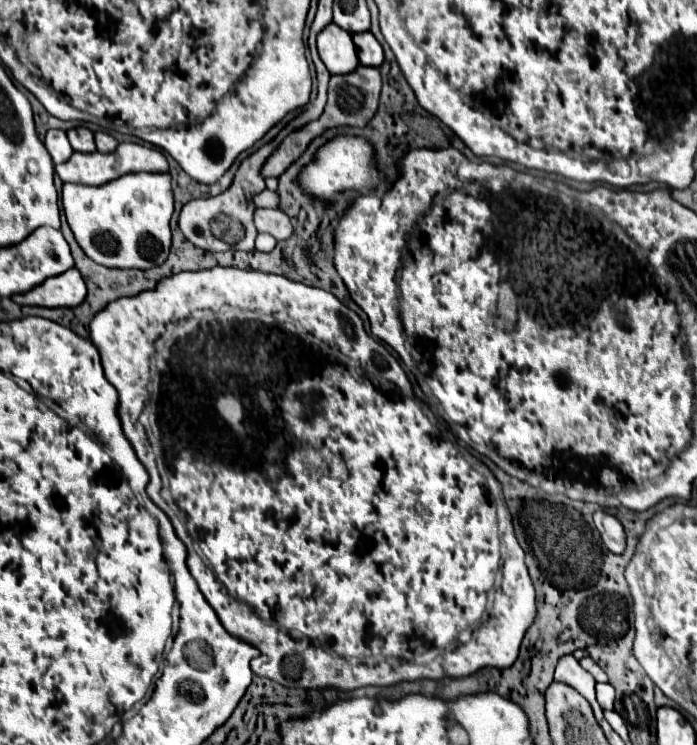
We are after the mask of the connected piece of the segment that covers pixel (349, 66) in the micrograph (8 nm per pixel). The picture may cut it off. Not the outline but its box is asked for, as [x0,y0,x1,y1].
[318,22,360,74]

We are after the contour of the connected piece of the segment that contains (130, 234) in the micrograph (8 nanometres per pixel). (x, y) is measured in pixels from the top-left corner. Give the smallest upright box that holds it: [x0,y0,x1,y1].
[62,172,174,268]

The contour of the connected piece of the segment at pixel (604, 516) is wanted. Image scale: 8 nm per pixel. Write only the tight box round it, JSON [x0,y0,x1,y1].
[594,510,626,554]

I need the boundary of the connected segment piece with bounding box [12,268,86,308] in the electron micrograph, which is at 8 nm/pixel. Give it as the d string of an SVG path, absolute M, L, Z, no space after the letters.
M70 268L58 276L48 278L40 286L24 294L14 294L12 300L24 306L78 306L86 296L86 284L76 268Z

